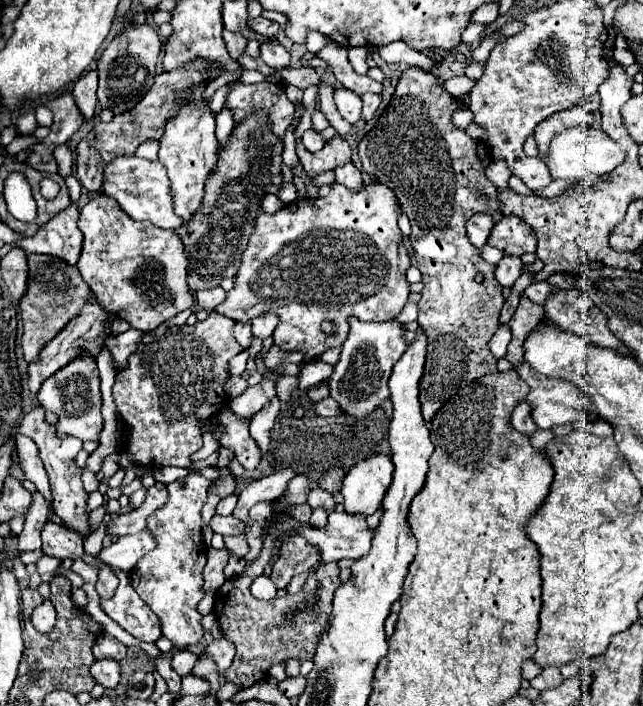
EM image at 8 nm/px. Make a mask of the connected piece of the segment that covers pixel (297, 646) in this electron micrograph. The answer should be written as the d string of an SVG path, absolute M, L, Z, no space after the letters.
M284 516L274 518L270 524L270 530L268 530L268 536L264 538L260 556L240 576L226 580L220 588L220 594L216 594L214 614L218 618L224 638L228 638L236 646L234 662L224 674L226 674L226 680L236 684L240 690L266 680L272 664L284 664L290 658L296 658L300 662L312 660L318 638L324 632L324 628L328 624L328 616L332 612L334 592L342 584L338 578L338 572L340 572L338 564L330 562L330 564L318 566L314 576L308 578L302 594L298 594L298 602L260 602L250 594L248 588L250 588L252 580L264 572L264 566L272 558L276 538L292 526L298 528L298 526L310 526L310 524L298 522L294 518L284 518Z

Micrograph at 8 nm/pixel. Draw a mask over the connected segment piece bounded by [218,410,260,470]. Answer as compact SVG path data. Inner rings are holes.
M224 410L218 414L218 424L226 426L220 445L238 456L238 462L244 466L244 470L254 470L260 462L260 450L256 442L250 438L250 421L236 420L236 414L232 414L230 410Z

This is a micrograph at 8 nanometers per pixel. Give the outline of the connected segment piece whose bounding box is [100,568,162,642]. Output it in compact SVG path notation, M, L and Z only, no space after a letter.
M116 568L114 572L120 578L120 586L110 600L100 600L100 608L134 638L144 642L156 642L162 636L158 616L148 606L144 606L140 596L134 592L128 572Z

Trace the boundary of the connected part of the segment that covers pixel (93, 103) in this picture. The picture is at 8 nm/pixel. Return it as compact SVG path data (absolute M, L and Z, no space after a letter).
M96 70L84 74L76 84L74 84L74 100L76 106L80 110L80 116L84 120L84 124L88 124L96 112L98 112L98 98L96 98L96 88L98 88L98 74Z

